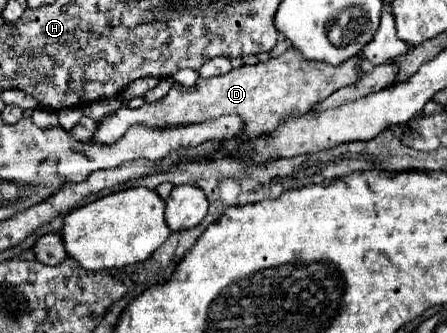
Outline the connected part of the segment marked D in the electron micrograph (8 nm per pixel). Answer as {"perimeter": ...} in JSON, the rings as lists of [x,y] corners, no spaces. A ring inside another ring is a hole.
{"perimeter":[[[290,47],[282,55],[268,59],[268,63],[256,65],[242,65],[232,69],[226,75],[218,75],[212,79],[198,79],[194,87],[184,87],[174,83],[172,89],[164,99],[158,103],[144,103],[138,109],[122,107],[118,113],[104,117],[98,123],[98,131],[92,141],[116,141],[120,139],[132,125],[144,123],[154,127],[166,125],[188,125],[188,123],[202,123],[222,115],[240,115],[246,121],[248,137],[258,137],[258,133],[266,133],[274,129],[282,119],[290,113],[306,113],[326,97],[330,97],[340,87],[346,87],[360,79],[360,63],[362,57],[350,57],[338,67],[332,67],[324,61],[308,61],[300,49]]]}

